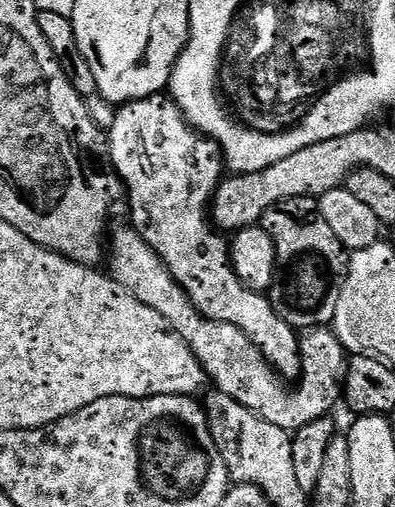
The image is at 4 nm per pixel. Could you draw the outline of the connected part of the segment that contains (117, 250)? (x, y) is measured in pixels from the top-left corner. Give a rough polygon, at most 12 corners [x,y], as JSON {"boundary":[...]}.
{"boundary":[[131,225],[107,273],[154,308],[207,381],[289,432],[339,403],[349,355],[328,328],[300,338],[287,390],[234,324],[209,320]]}

